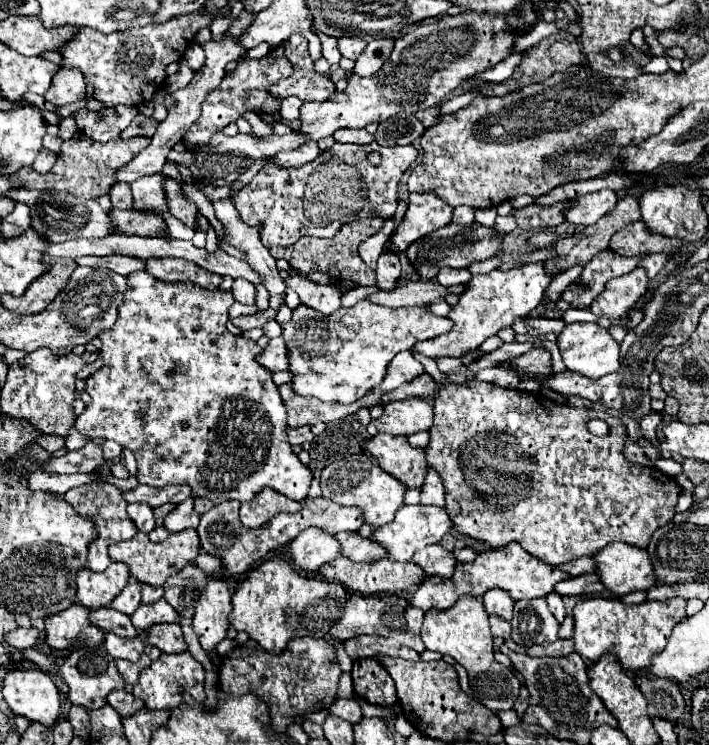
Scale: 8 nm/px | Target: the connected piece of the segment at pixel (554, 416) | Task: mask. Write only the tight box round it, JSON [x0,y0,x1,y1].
[424,382,680,566]

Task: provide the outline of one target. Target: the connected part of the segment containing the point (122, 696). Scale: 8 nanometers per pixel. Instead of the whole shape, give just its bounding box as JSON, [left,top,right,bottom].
[108,690,144,716]

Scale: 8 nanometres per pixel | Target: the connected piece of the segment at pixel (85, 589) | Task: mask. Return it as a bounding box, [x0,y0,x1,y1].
[76,562,128,610]

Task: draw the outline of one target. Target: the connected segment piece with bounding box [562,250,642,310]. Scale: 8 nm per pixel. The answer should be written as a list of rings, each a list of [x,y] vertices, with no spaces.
[[[612,250],[598,252],[582,270],[582,274],[562,292],[562,300],[566,300],[576,310],[586,310],[590,302],[604,290],[604,284],[610,278],[628,274],[638,266],[642,258],[624,258],[612,254]]]

